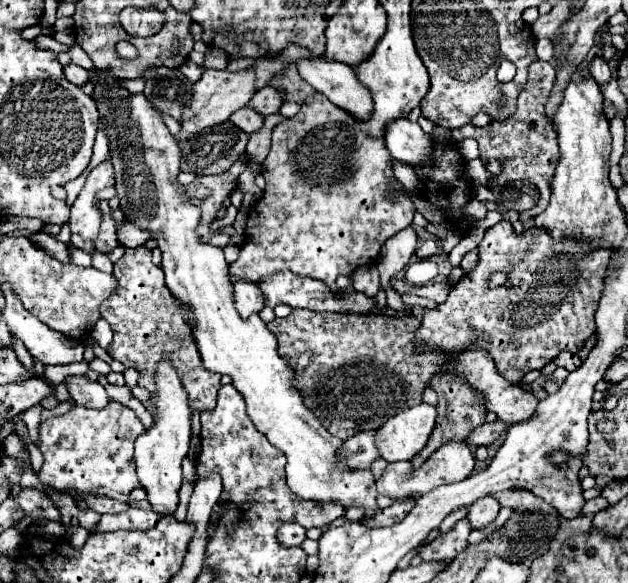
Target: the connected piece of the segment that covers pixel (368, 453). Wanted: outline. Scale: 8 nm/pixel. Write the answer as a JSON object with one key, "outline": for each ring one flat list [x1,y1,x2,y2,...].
{"outline":[[363,431,345,441,345,463,349,467,369,467,379,455,375,445,375,431]]}

